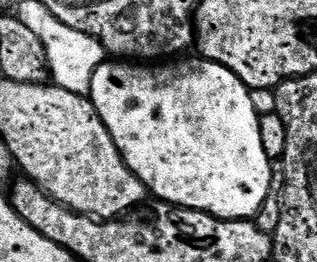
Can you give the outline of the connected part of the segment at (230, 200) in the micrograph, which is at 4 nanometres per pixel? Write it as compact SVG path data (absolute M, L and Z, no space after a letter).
M195 58L179 62L164 62L159 66L149 66L144 62L105 62L94 70L94 82L90 82L90 99L94 110L98 110L98 118L110 130L110 138L114 138L114 146L122 154L126 166L130 166L133 174L144 183L149 193L156 195L157 201L165 204L176 204L180 208L193 208L223 220L252 220L259 213L260 207L273 191L272 168L273 161L269 160L266 150L262 150L262 134L260 133L260 116L254 110L254 102L249 88L237 78L226 66L213 60Z

